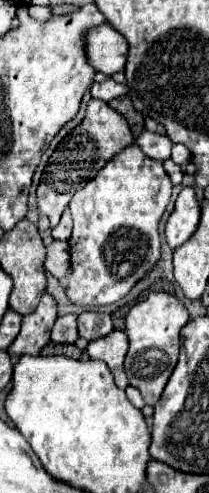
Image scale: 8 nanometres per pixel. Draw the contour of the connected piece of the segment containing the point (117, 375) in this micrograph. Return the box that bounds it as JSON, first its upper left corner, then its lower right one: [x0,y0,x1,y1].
[86,330,128,390]

